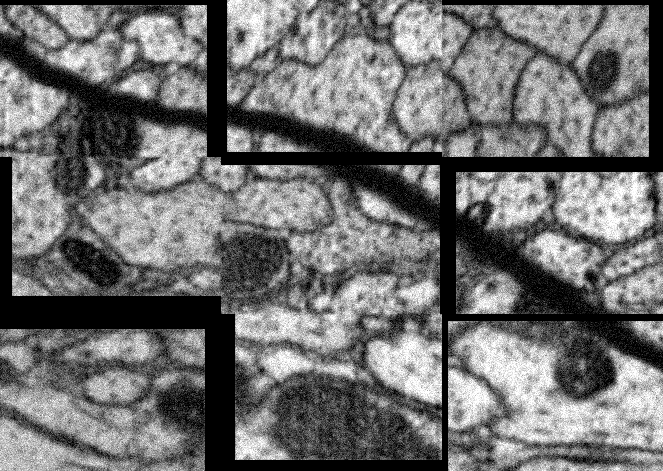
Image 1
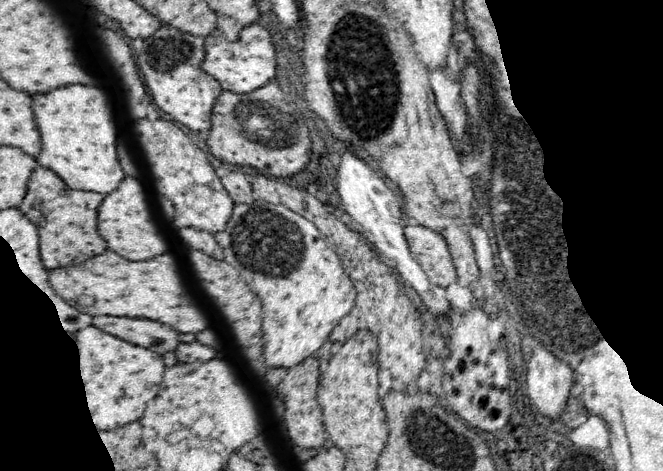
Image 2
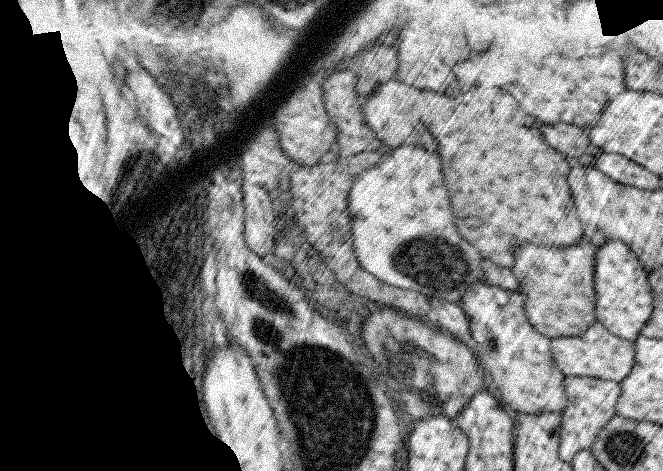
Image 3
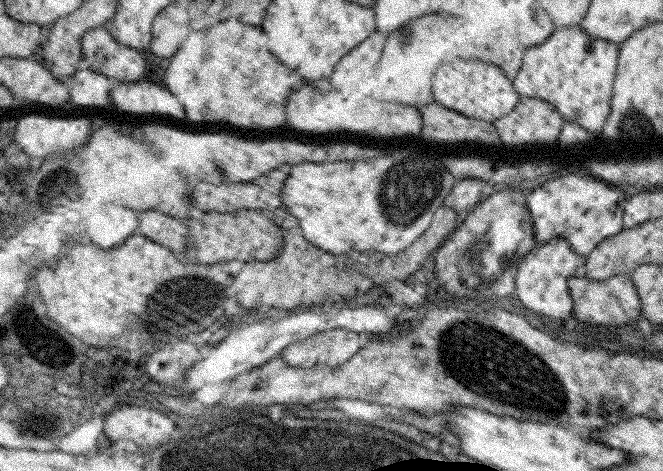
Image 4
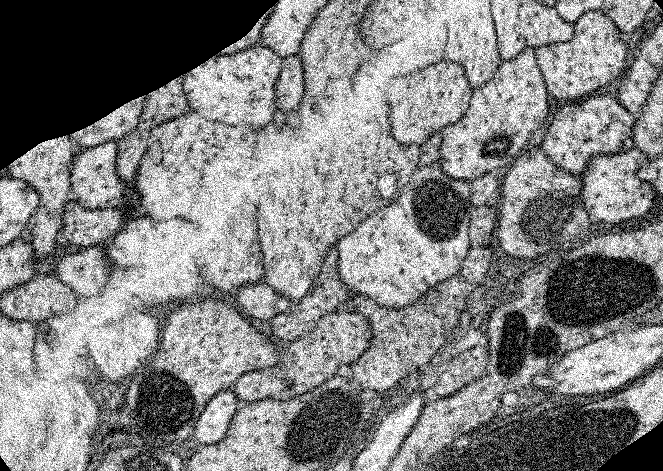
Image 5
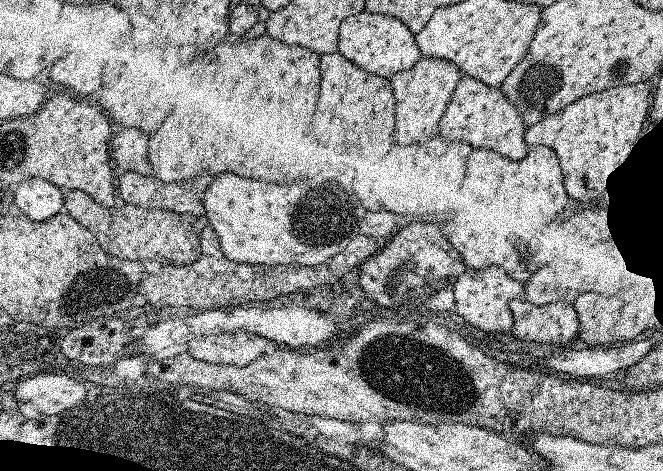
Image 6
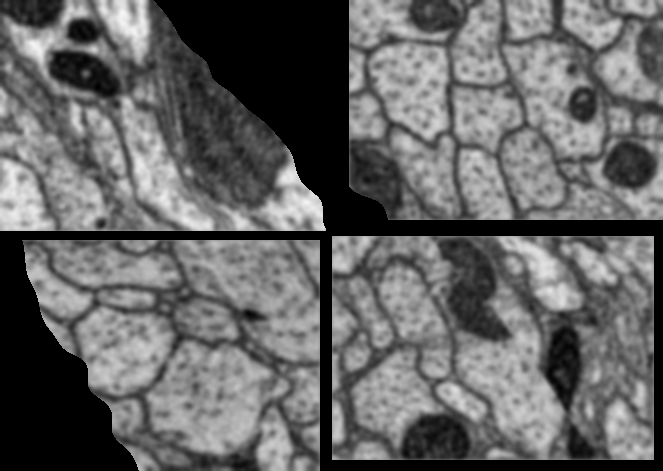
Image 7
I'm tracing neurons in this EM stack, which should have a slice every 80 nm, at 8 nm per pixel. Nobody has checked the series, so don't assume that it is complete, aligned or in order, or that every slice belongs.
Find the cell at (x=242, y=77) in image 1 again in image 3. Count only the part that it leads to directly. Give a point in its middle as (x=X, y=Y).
(x=427, y=49)

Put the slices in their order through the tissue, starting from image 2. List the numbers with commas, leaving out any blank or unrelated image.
2, 6, 4, 3, 5, 7, 1

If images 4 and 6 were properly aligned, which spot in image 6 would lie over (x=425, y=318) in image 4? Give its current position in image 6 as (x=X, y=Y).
(x=349, y=325)

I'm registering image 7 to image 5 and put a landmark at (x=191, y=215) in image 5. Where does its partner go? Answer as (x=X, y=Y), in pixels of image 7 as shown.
(x=259, y=414)

